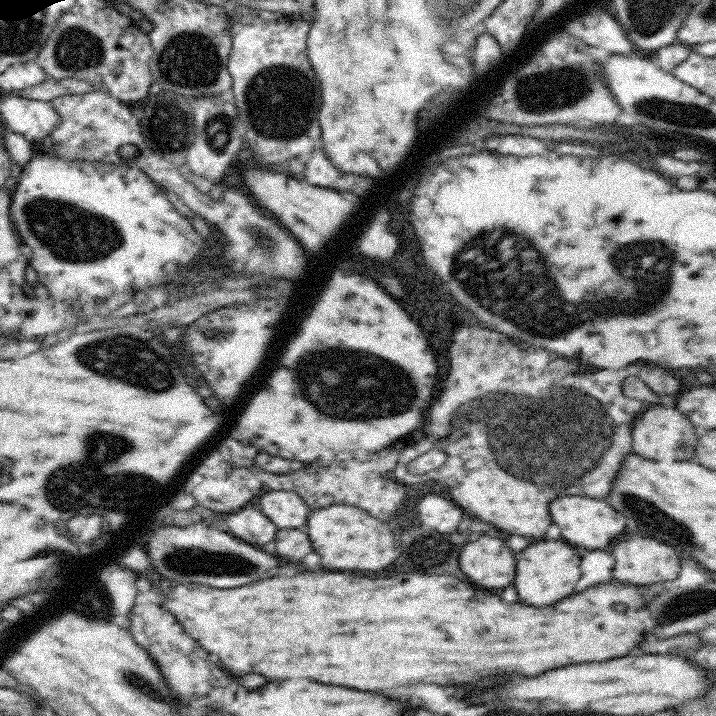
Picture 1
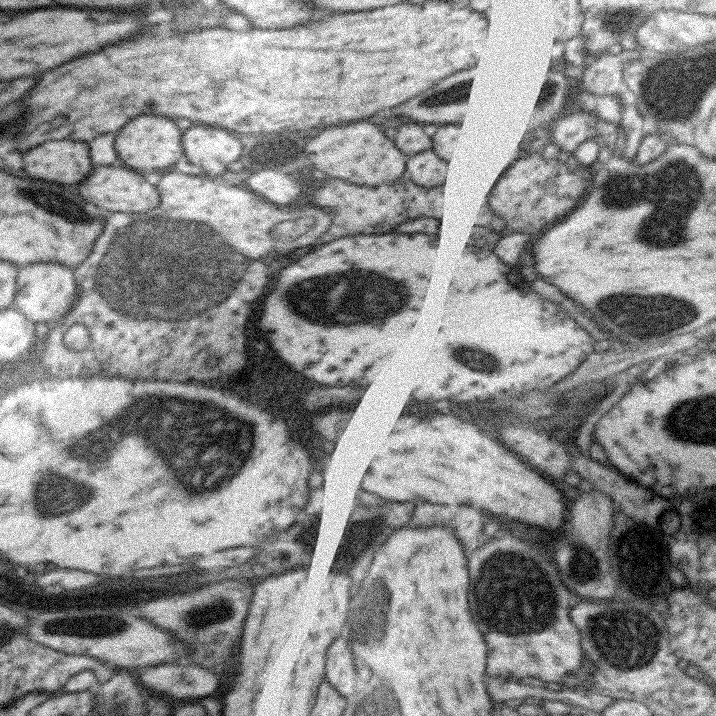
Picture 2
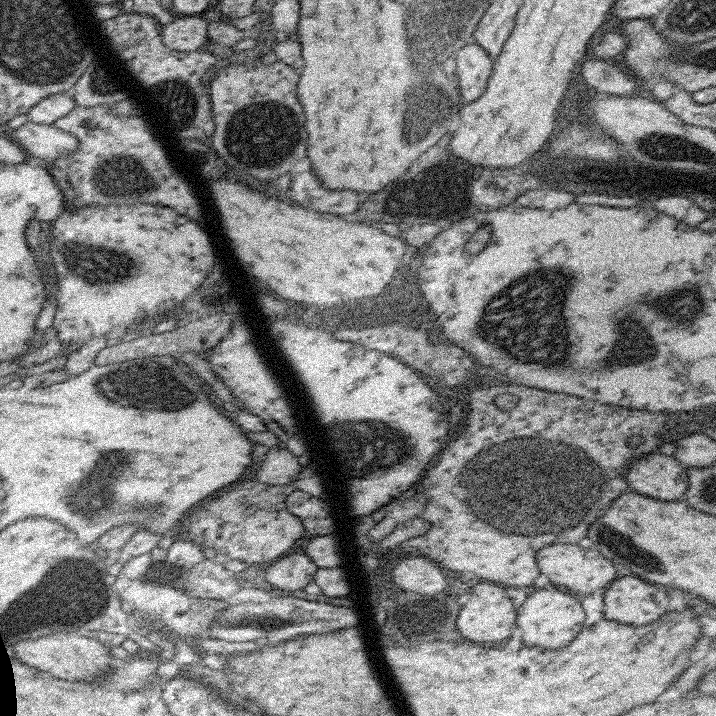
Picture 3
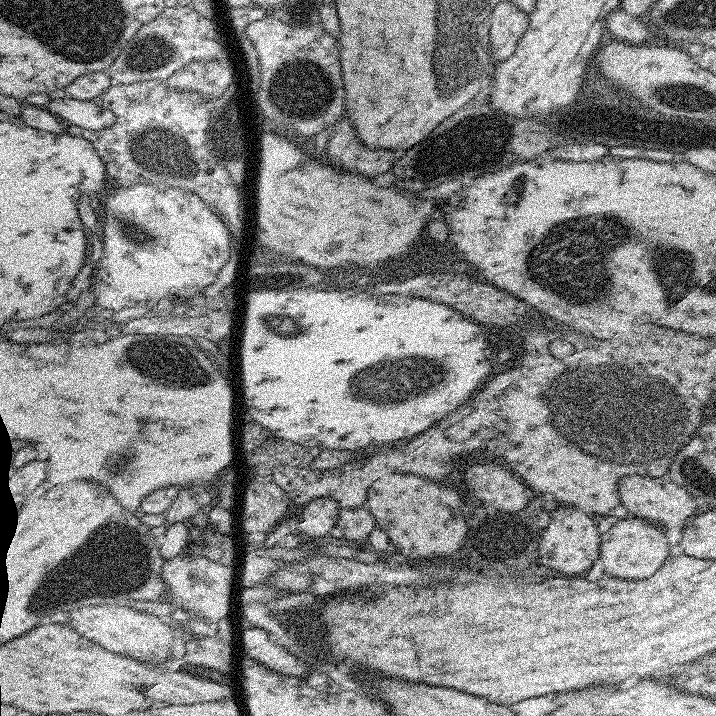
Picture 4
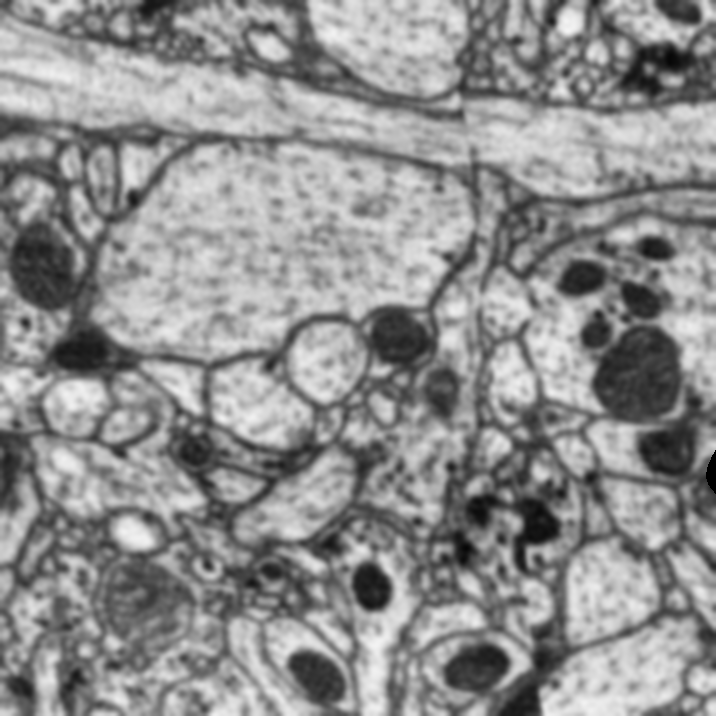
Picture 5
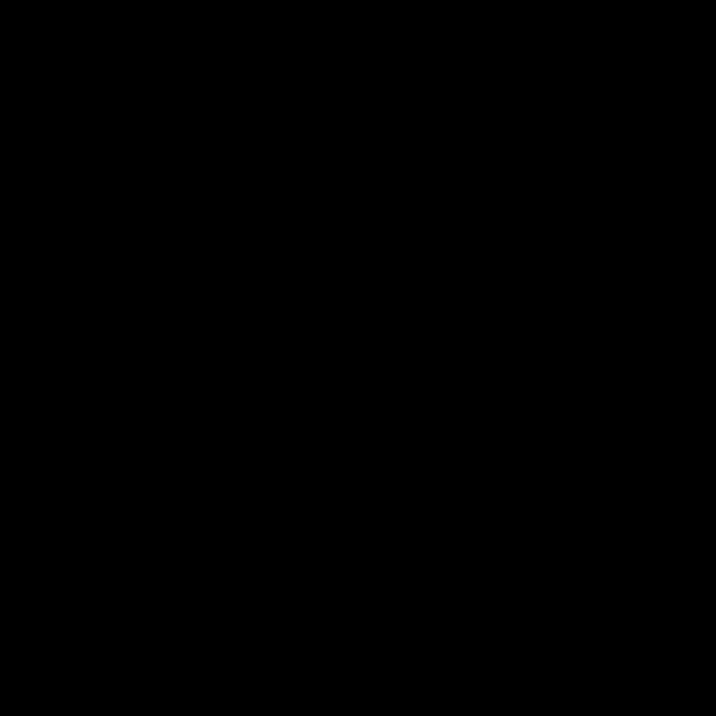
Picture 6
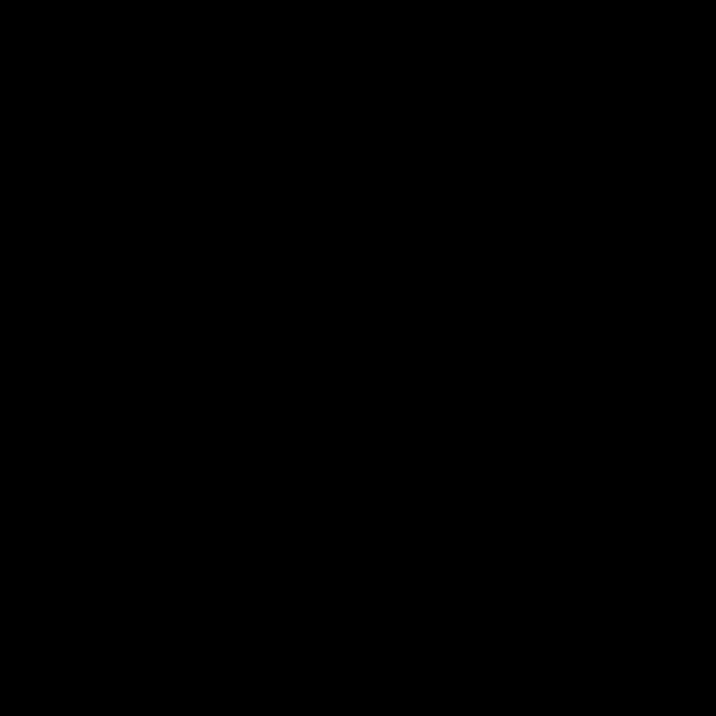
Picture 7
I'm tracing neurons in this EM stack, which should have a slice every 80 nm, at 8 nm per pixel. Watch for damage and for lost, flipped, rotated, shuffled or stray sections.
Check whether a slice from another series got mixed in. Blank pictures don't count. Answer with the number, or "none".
5

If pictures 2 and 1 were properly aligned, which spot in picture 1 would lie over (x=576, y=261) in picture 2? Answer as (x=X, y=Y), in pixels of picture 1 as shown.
(x=180, y=433)

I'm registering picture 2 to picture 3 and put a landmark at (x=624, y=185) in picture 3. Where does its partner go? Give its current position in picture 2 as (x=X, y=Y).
(x=148, y=586)

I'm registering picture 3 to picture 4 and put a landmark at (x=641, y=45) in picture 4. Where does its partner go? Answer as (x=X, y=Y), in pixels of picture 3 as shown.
(x=607, y=93)

